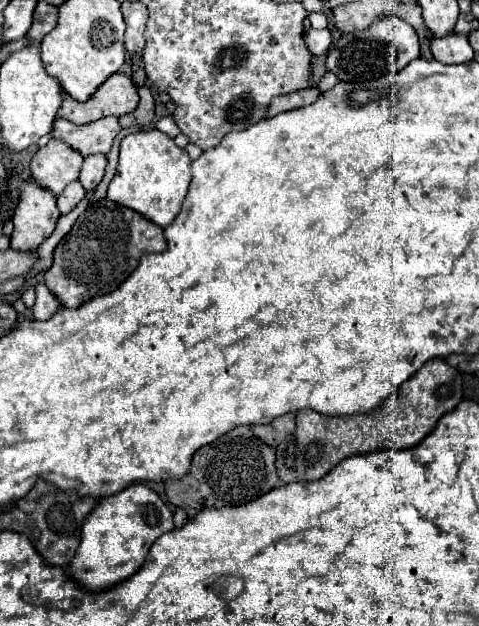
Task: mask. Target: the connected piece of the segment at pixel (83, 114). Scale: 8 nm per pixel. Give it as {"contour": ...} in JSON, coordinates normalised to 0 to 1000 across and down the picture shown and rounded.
{"contour":[[[259,117],[230,120],[188,155],[188,161],[159,161],[129,145],[129,171],[121,174],[121,190],[150,196],[192,196],[221,184],[263,184],[288,168],[288,145],[276,126]]]}

